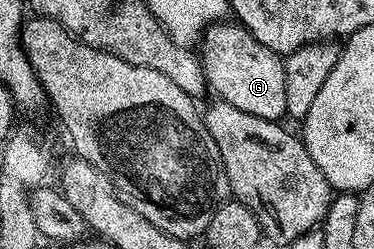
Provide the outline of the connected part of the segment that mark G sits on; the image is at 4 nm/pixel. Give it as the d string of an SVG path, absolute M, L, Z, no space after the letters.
M236 21L213 23L206 28L199 44L201 64L205 67L205 82L217 99L243 109L255 117L280 120L287 109L285 60L267 45L259 45L248 29Z

